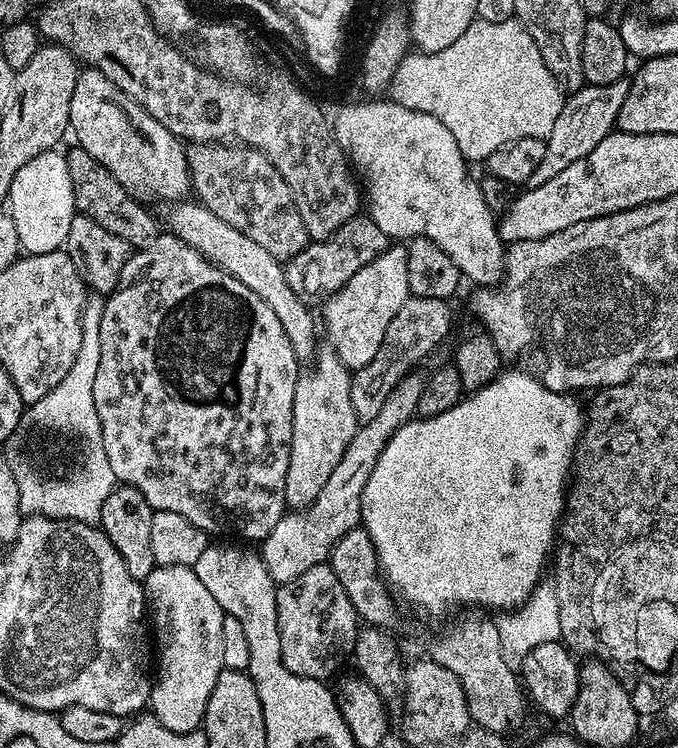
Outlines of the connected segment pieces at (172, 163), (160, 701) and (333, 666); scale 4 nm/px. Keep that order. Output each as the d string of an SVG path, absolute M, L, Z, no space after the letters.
M85 67L76 77L74 98L70 98L70 118L68 119L71 135L76 135L75 143L90 158L94 158L114 178L118 178L120 185L129 193L141 192L144 196L157 196L167 202L180 202L189 195L192 186L192 176L188 173L188 153L179 136L166 130L162 122L153 118L136 100L132 100L125 92L118 90L114 82L97 68Z
M158 566L142 583L154 629L151 715L167 730L194 731L203 725L210 690L214 690L214 682L218 682L218 674L224 667L224 611L214 602L214 594L202 586L202 578L198 578L195 567Z
M331 563L314 565L304 574L299 574L293 581L281 583L276 590L276 609L278 610L278 638L280 639L280 657L286 666L294 674L304 676L308 680L319 680L321 682L331 681L331 676L344 664L344 659L352 656L352 647L356 644L356 633L358 631L358 617L350 598L346 598L346 590L342 590L342 582L338 582L338 574L334 574Z

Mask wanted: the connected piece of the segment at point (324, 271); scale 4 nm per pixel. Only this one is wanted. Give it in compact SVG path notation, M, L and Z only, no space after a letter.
M351 216L333 236L309 242L294 259L284 264L286 282L290 282L290 290L294 290L300 300L323 302L342 290L342 286L346 286L346 282L350 282L350 278L354 278L358 270L362 270L362 266L374 262L374 258L381 256L389 246L390 238L382 230L378 230L371 216Z

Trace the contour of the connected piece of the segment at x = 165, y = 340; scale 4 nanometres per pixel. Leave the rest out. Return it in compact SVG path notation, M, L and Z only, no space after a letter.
M161 234L147 248L133 251L128 257L126 266L122 266L120 282L114 291L107 293L104 302L104 313L100 319L102 359L98 362L98 375L94 378L94 390L92 391L94 394L94 406L98 410L102 446L106 450L106 462L110 462L110 470L114 470L116 479L120 484L129 484L131 488L138 489L153 510L158 512L170 510L170 514L182 514L182 518L186 518L186 522L194 522L194 526L198 526L203 532L208 533L209 537L239 538L244 542L252 542L248 540L255 540L255 542L263 541L270 534L274 526L278 525L279 520L286 515L284 499L286 498L286 470L290 466L290 442L292 441L292 419L294 418L294 390L300 380L302 371L301 361L297 360L294 348L290 346L290 338L286 338L286 330L282 330L282 322L278 322L278 318L274 315L274 310L270 310L270 306L266 306L266 302L262 302L262 298L258 298L258 294L254 294L254 290L249 290L247 286L242 286L242 282L238 282L238 278L226 274L226 270L222 270L217 264L212 264L201 252L194 250L186 242L182 242L177 236L171 234Z

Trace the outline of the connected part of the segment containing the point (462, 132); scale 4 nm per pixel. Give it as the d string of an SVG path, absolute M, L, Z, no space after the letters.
M515 18L506 22L475 19L466 34L462 34L458 42L450 42L446 50L417 51L404 56L392 79L390 96L397 104L410 110L438 118L438 122L442 122L442 126L454 134L454 142L458 142L458 150L462 150L468 162L487 161L488 156L498 150L498 146L506 146L506 142L514 138L544 140L550 130L554 130L554 121L566 99L554 74L550 74L546 62L542 62L542 54L538 54L534 38L530 38L530 34Z

